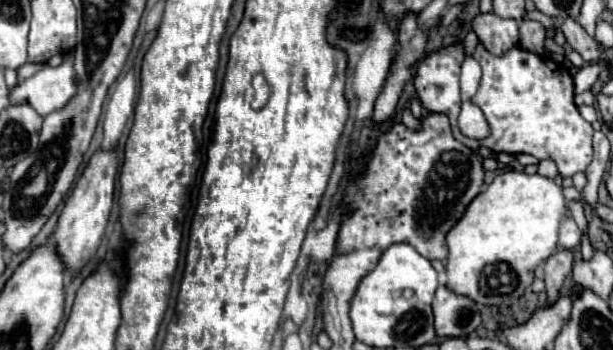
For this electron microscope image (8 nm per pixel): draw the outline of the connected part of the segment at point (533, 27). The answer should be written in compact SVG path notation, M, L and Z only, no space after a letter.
M519 20L519 44L525 50L543 54L543 46L547 40L547 28L535 20Z

